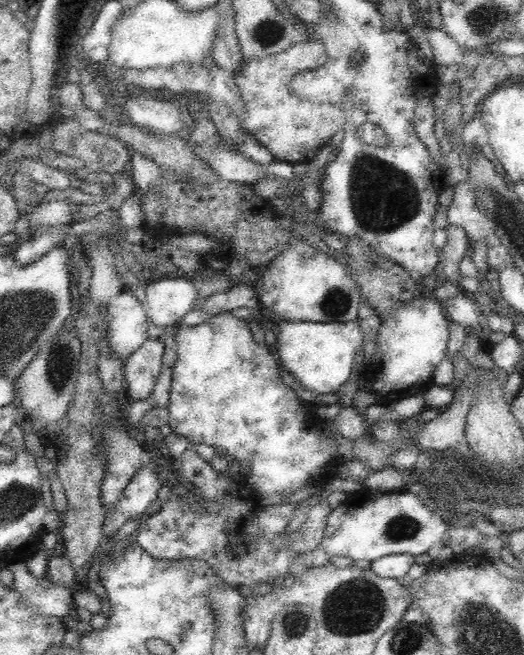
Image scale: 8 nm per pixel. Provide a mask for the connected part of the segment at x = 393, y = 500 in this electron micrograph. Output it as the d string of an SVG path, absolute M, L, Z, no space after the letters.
M364 487L358 492L347 494L338 507L332 509L327 518L326 528L323 532L322 546L328 556L350 556L353 560L378 560L388 554L418 554L427 553L434 544L445 540L446 530L450 525L436 513L420 502L410 492L374 492Z

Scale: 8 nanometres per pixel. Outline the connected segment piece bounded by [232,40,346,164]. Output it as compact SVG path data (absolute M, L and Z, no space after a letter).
M318 40L298 43L276 54L268 54L250 62L242 62L238 74L232 78L238 85L244 101L244 114L239 117L241 128L248 131L276 160L289 163L307 163L344 126L342 108L314 108L309 98L298 98L292 92L291 80L300 71L325 64L327 54Z

